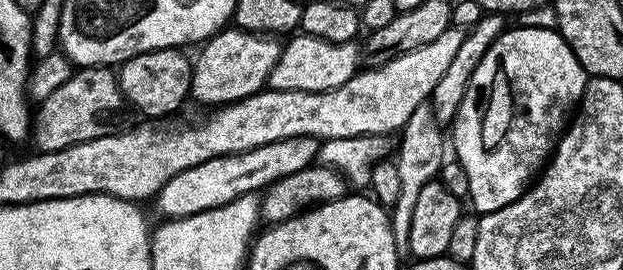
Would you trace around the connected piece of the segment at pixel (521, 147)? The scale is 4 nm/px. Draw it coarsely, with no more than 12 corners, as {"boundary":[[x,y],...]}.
{"boundary":[[506,29],[451,124],[474,212],[529,190],[580,104],[556,30]]}

